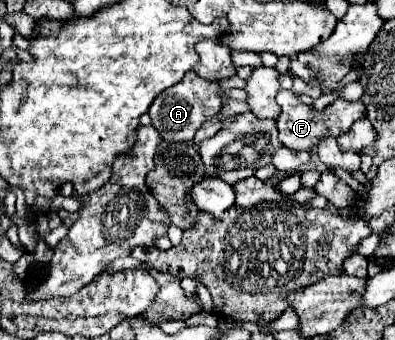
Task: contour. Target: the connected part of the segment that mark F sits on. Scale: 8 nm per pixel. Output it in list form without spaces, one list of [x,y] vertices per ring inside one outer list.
[[[281,91],[277,95],[277,103],[281,105],[281,115],[277,117],[277,129],[279,129],[279,137],[281,143],[293,151],[309,151],[313,149],[321,139],[325,137],[339,137],[343,133],[347,133],[351,129],[351,125],[359,119],[363,119],[367,115],[365,103],[359,101],[345,101],[345,99],[337,99],[335,103],[327,105],[323,111],[317,111],[313,107],[303,105],[293,91]]]

